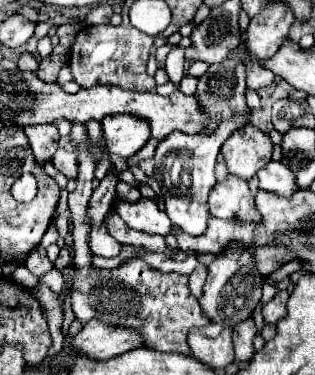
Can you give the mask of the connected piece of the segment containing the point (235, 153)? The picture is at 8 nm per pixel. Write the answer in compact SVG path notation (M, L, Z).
M253 125L233 131L221 147L229 173L249 181L263 165L271 161L273 143L267 133Z

